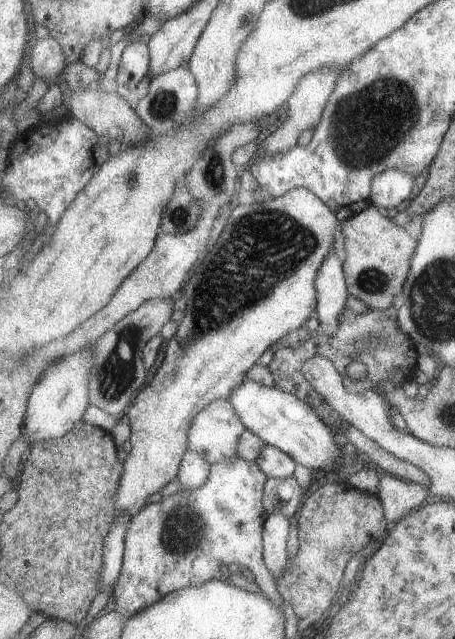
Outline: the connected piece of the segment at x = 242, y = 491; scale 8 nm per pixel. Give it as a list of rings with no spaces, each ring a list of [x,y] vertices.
[[[243,456],[224,458],[224,462],[216,462],[214,466],[211,466],[210,480],[206,486],[194,492],[180,489],[160,502],[150,503],[143,507],[129,523],[125,539],[124,565],[114,590],[112,607],[120,611],[127,619],[135,612],[149,608],[172,592],[185,590],[191,585],[206,587],[210,580],[220,577],[220,571],[224,565],[232,569],[238,564],[247,567],[255,576],[255,583],[260,590],[264,591],[270,600],[272,598],[274,602],[278,604],[280,602],[284,606],[281,610],[288,616],[293,609],[280,597],[277,580],[268,569],[264,559],[263,535],[267,513],[263,506],[263,499],[268,480],[264,470],[255,461],[250,461]]]

